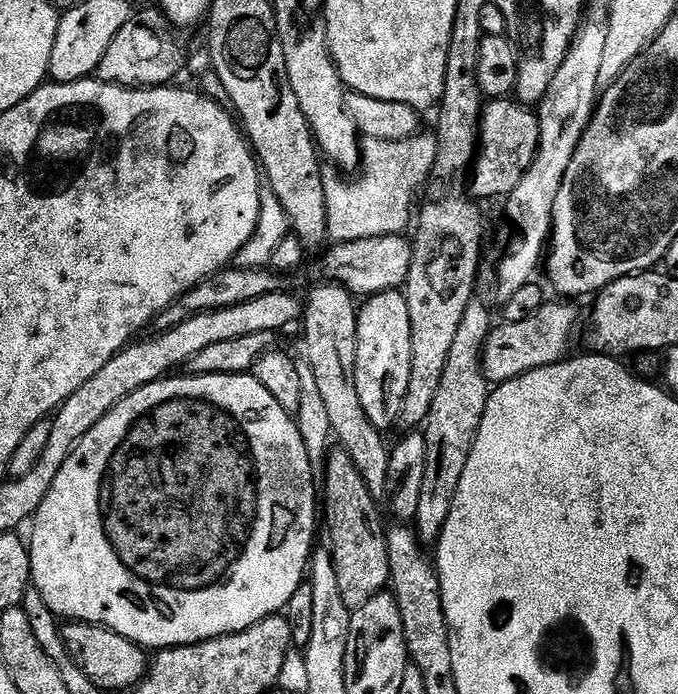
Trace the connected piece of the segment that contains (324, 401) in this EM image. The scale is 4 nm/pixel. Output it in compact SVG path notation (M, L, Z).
M331 282L321 283L321 288L316 288L302 304L302 325L304 324L304 360L308 363L308 372L316 383L316 392L320 395L320 404L324 407L324 416L336 435L339 447L352 459L352 465L356 473L363 478L369 486L383 485L388 469L389 445L384 445L384 440L379 429L376 429L362 410L362 404L358 402L356 383L352 380L352 372L356 369L356 318L358 304L352 295Z

